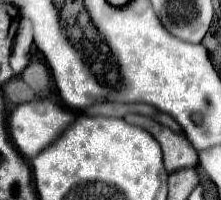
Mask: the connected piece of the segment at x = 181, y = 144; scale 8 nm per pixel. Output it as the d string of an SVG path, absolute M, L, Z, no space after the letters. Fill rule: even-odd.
M125 115L125 121L149 131L159 141L167 173L173 173L183 167L197 167L197 151L191 147L183 133L175 133L169 127L145 115Z

